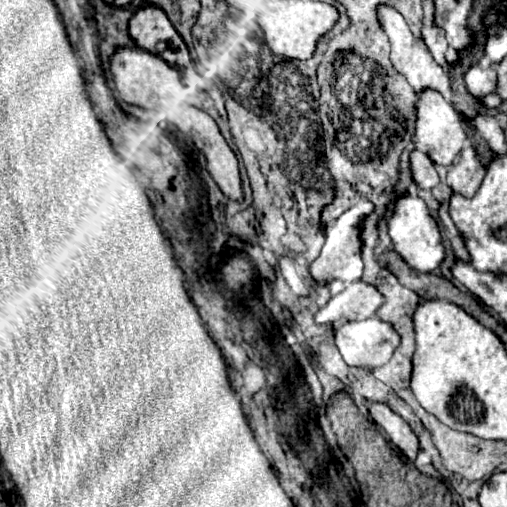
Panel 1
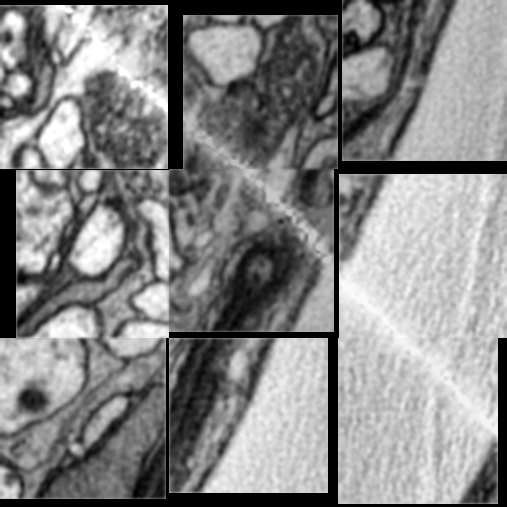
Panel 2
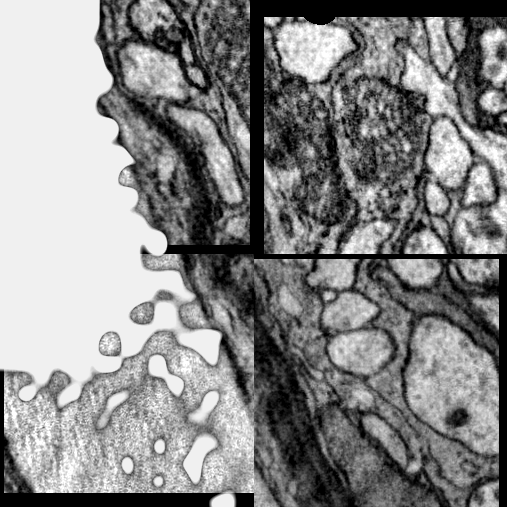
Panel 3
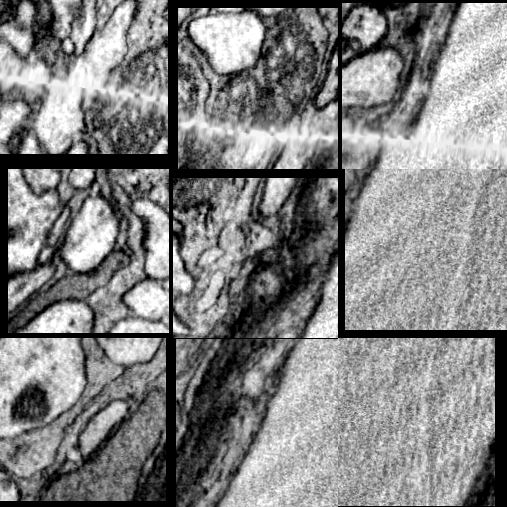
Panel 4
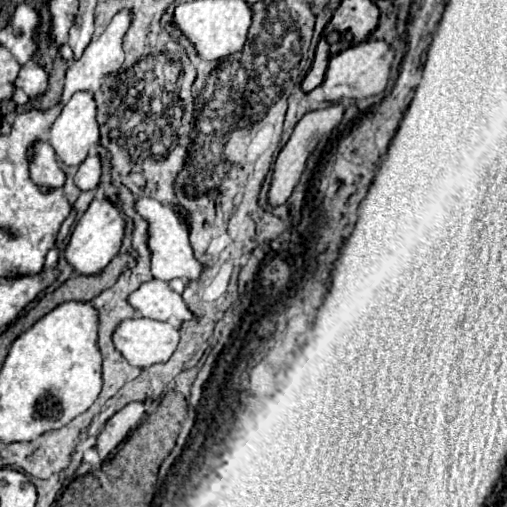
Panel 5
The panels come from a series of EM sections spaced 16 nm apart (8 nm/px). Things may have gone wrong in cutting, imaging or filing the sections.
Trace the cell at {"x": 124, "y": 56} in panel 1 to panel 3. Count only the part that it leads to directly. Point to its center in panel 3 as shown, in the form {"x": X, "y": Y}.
{"x": 148, "y": 71}

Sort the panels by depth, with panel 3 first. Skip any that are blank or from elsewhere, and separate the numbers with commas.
3, 2, 5, 4, 1

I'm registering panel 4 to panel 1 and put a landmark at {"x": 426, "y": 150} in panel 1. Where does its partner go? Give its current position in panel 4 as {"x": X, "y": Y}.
{"x": 73, "y": 138}

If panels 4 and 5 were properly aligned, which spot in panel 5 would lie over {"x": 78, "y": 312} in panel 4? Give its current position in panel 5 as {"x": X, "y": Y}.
{"x": 85, "y": 313}

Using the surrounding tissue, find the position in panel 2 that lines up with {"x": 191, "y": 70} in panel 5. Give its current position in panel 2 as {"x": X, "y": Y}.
{"x": 204, "y": 97}

